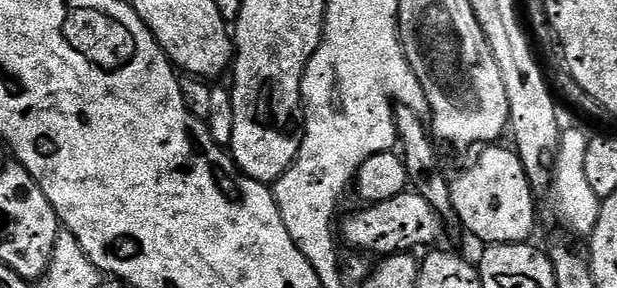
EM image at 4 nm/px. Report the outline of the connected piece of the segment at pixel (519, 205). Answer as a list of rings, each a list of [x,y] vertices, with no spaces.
[[[483,145],[482,155],[463,174],[453,176],[450,182],[454,218],[462,221],[463,228],[472,237],[492,246],[526,242],[534,230],[535,187],[530,185],[518,151],[502,145]]]

